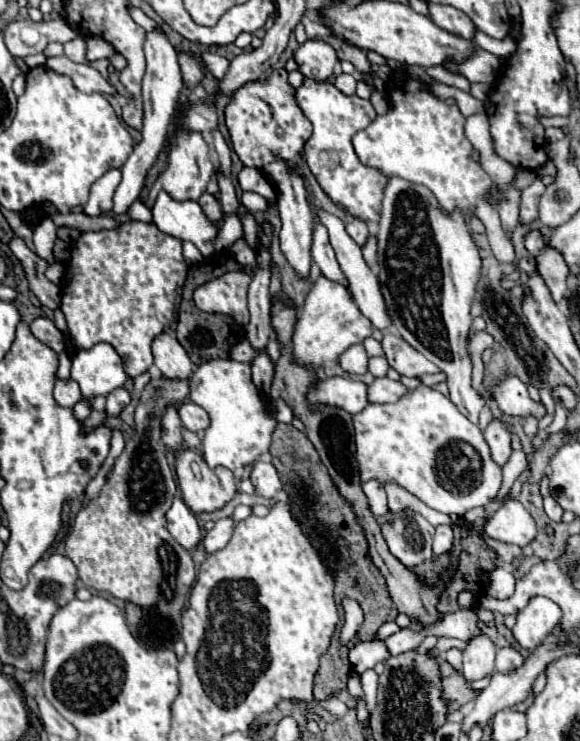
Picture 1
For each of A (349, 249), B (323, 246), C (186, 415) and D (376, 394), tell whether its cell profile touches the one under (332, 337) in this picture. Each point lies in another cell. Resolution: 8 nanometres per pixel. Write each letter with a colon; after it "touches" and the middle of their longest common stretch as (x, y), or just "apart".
A: touches (359, 308)
B: touches (332, 280)
C: apart
D: apart

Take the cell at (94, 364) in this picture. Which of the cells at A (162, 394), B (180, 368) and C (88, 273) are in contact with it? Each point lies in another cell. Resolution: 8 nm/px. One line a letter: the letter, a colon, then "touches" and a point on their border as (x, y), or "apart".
A: apart
B: apart
C: touches (114, 350)

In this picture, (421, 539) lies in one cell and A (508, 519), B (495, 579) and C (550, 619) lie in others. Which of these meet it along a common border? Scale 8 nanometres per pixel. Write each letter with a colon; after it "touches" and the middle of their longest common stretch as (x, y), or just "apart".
A: apart
B: apart
C: apart

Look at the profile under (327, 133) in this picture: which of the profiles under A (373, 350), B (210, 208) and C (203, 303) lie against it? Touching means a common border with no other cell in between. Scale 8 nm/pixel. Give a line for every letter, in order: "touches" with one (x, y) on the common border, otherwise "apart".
A: apart
B: apart
C: apart

